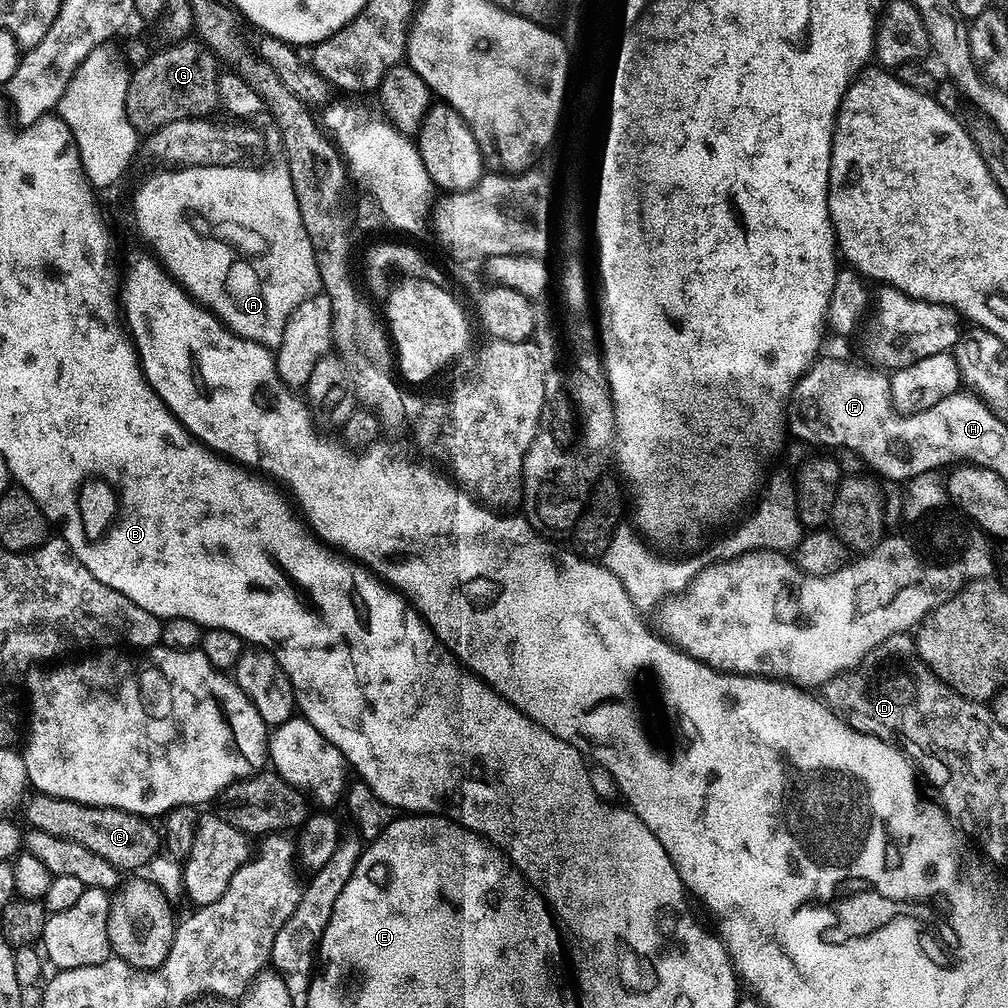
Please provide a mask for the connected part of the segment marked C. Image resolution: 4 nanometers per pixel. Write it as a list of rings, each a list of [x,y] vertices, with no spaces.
[[[33,795],[28,804],[28,824],[38,830],[46,830],[46,834],[54,834],[54,838],[66,838],[70,842],[82,842],[86,850],[94,850],[94,854],[106,858],[116,868],[143,869],[156,858],[162,848],[162,836],[151,819],[127,812],[121,808],[103,808],[93,804],[79,804],[61,796]]]

